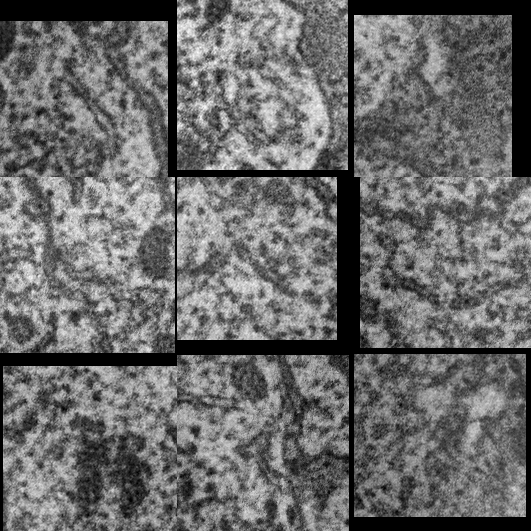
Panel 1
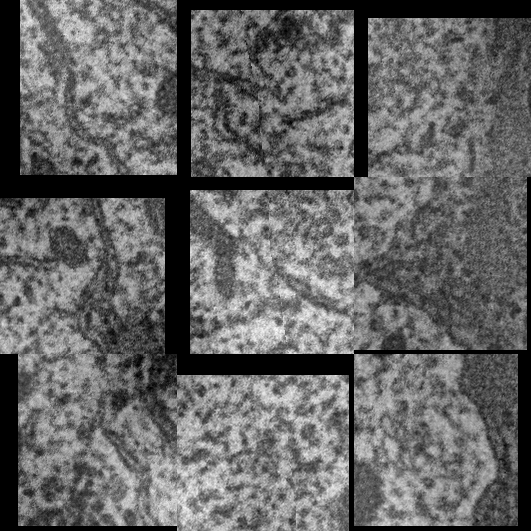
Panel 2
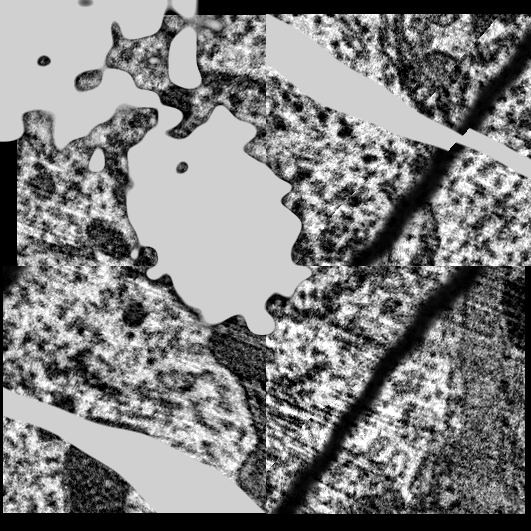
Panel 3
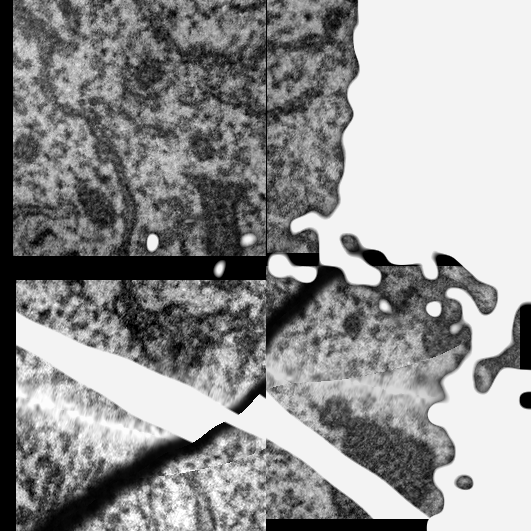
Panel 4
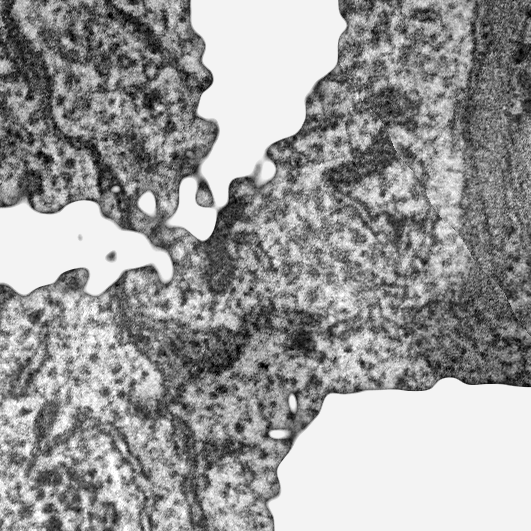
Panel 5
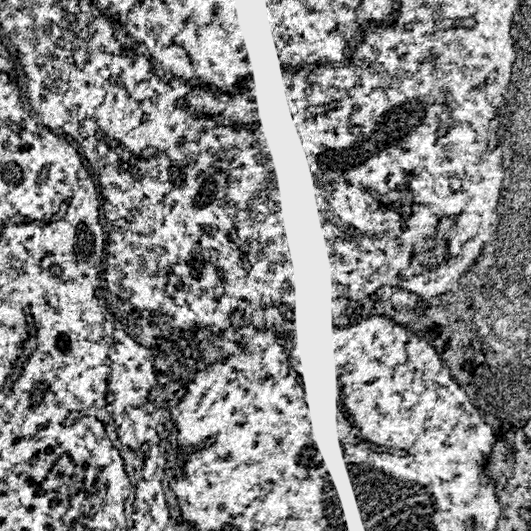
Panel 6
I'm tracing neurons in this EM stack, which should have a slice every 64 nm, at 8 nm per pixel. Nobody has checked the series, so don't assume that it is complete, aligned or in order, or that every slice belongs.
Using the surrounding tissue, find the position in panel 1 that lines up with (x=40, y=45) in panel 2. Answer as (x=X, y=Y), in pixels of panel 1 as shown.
(x=17, y=204)

